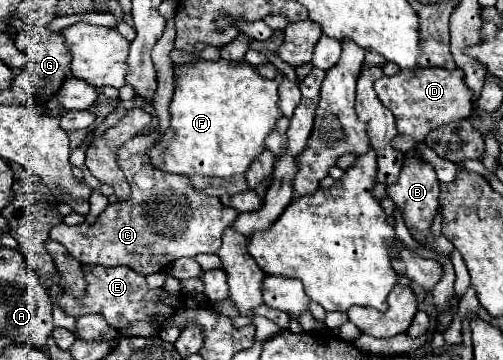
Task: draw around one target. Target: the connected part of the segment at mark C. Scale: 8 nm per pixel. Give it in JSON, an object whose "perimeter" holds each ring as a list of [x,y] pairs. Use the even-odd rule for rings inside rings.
{"perimeter":[[[138,135],[126,141],[118,151],[118,165],[124,171],[132,195],[126,201],[110,203],[94,225],[68,227],[60,223],[50,229],[50,239],[62,243],[68,253],[82,265],[116,267],[126,265],[140,275],[166,269],[180,257],[196,257],[200,253],[218,253],[222,233],[234,223],[238,211],[224,207],[218,197],[208,197],[192,189],[188,177],[162,173],[150,165],[148,150],[156,135]],[[172,225],[184,225],[180,235],[172,235]]]}

